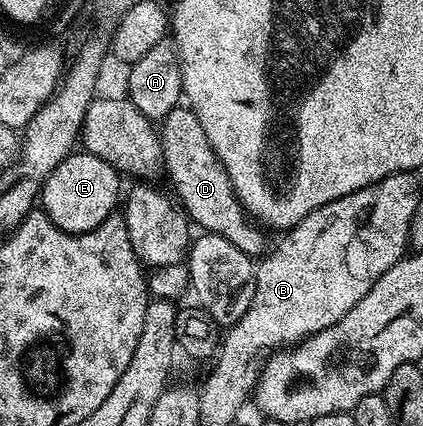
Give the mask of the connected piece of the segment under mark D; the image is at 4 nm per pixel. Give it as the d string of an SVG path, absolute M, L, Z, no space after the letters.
M181 104L175 106L163 118L162 123L159 125L158 133L160 136L160 147L164 153L162 159L163 173L165 175L168 173L168 178L172 181L173 186L171 186L171 189L174 191L175 197L189 219L195 225L197 222L201 226L199 228L201 231L217 234L218 236L226 236L226 240L230 240L230 244L234 244L234 248L238 248L250 256L263 255L266 250L266 247L264 248L265 231L255 221L250 220L249 215L244 209L244 205L238 200L236 190L232 187L230 176L226 172L226 168L218 160L218 156L214 152L210 140L206 138L206 131L202 128L202 124L198 120L196 113L187 105Z

